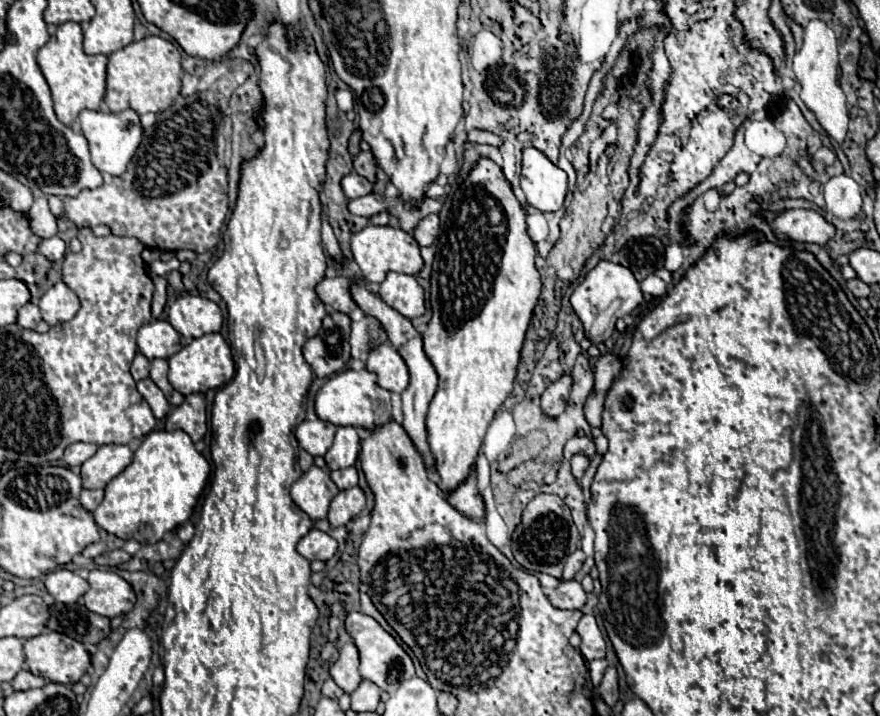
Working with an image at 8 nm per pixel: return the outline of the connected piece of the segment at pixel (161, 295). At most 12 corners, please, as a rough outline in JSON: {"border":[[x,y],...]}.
{"border":[[162,276],[152,280],[153,293],[151,313],[154,318],[166,306],[166,280]]}

